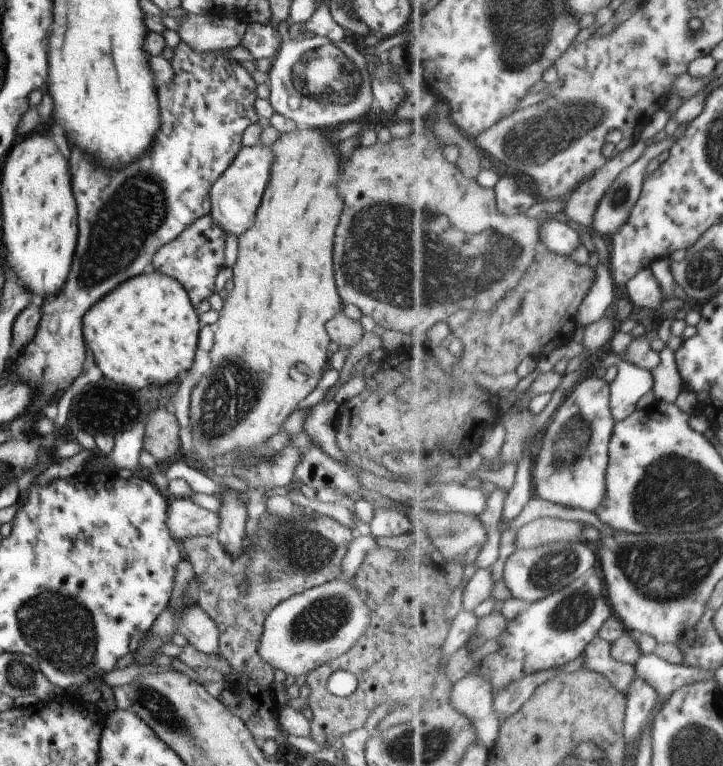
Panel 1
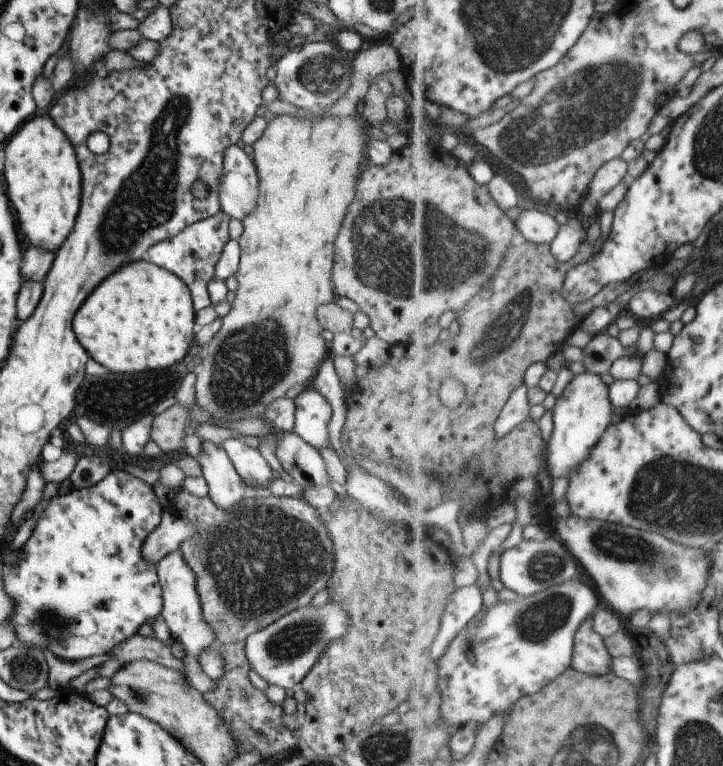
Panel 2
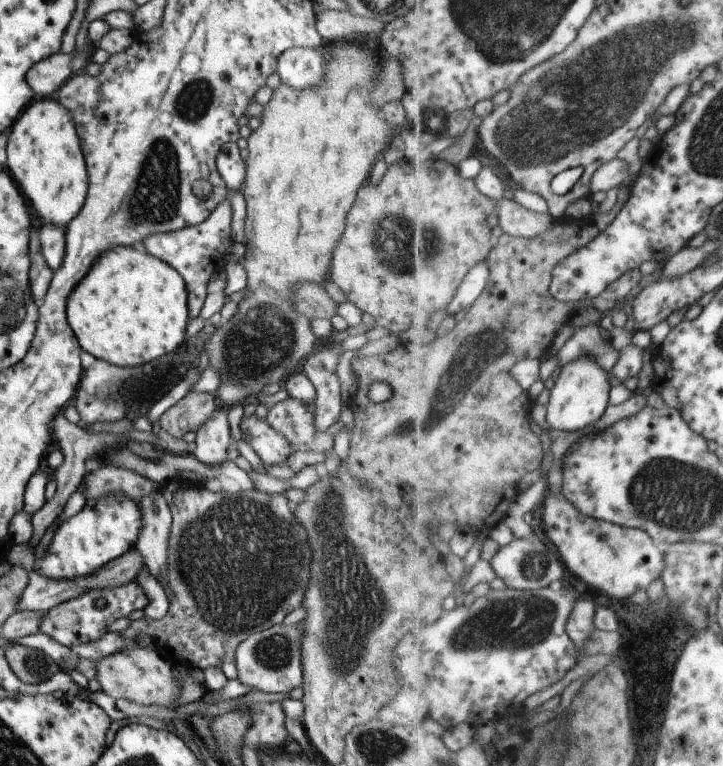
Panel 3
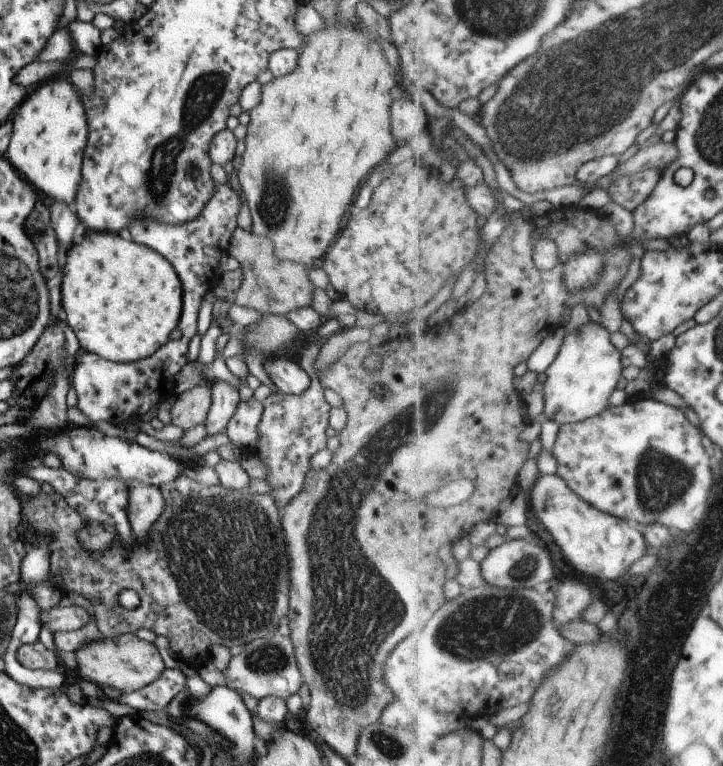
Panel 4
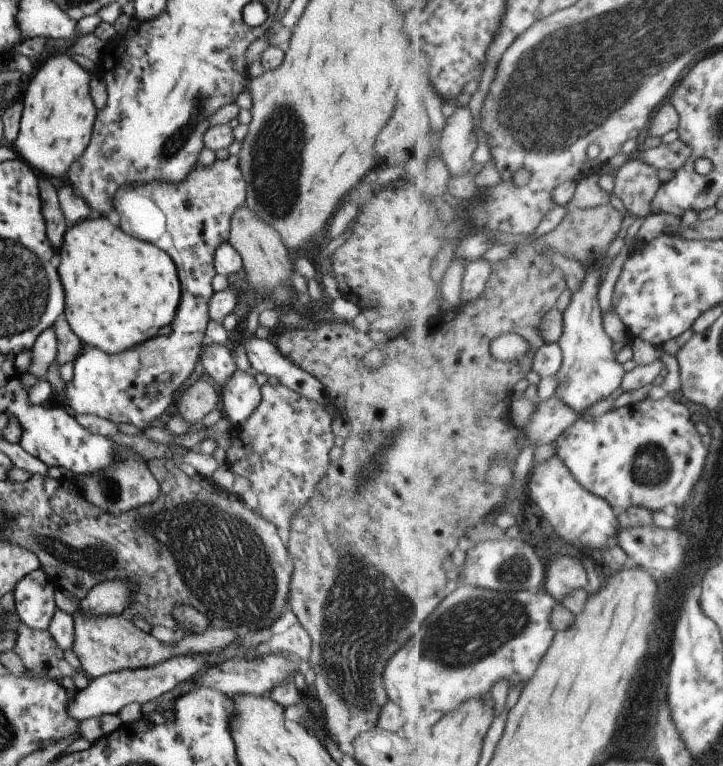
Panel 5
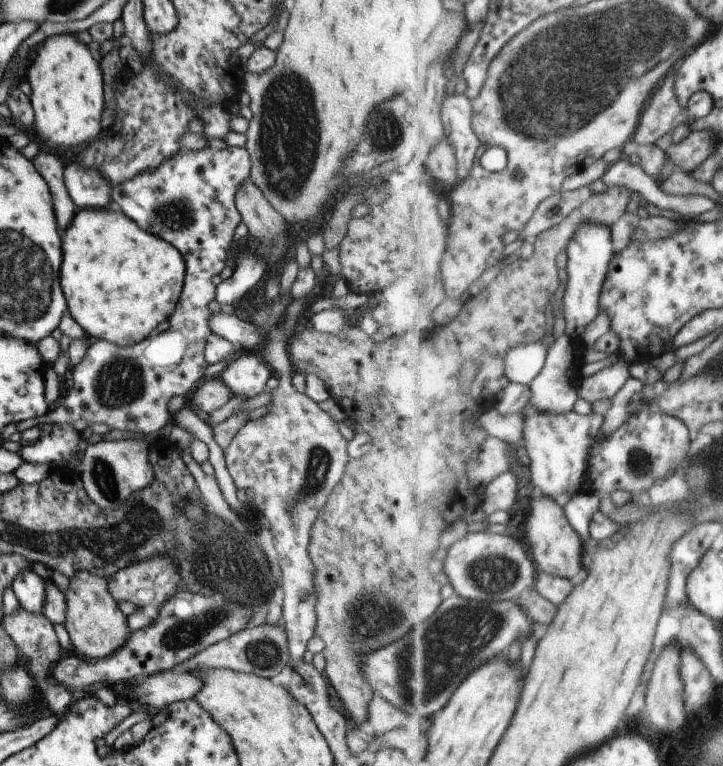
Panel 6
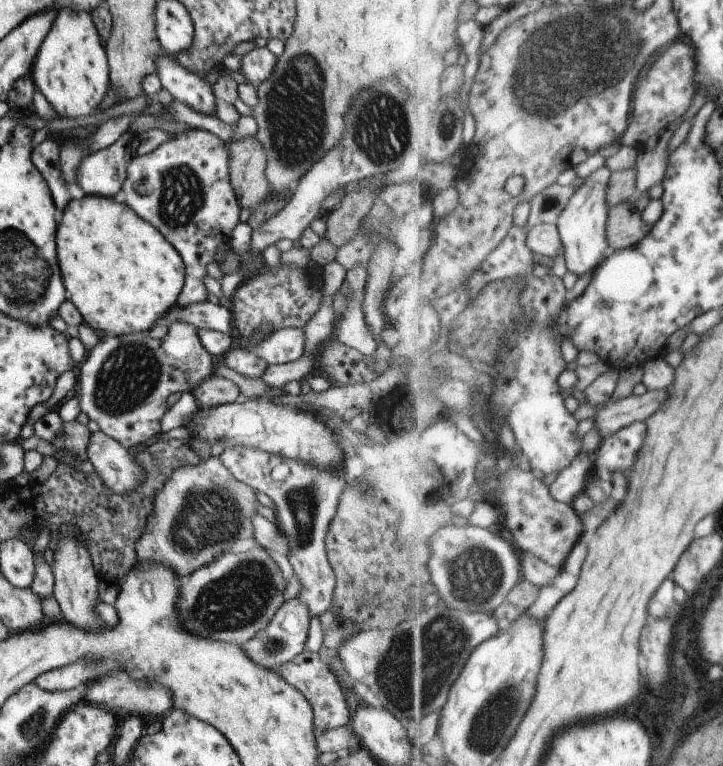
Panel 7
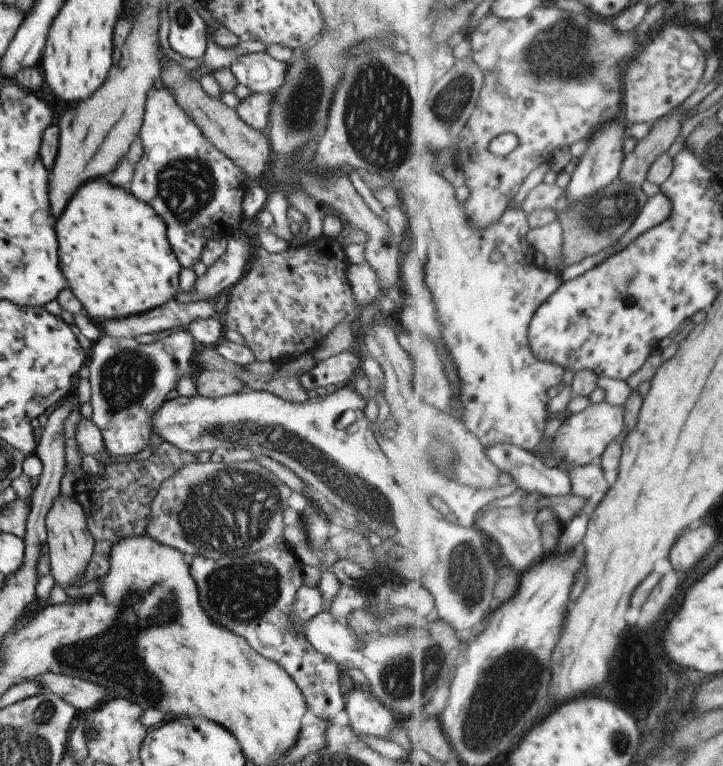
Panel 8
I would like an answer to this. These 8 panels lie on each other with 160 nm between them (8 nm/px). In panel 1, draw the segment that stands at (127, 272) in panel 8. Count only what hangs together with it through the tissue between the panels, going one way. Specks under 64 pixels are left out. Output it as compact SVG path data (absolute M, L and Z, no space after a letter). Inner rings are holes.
M156 271L139 274L137 278L129 278L115 286L105 298L93 304L81 320L82 338L86 347L93 354L96 366L102 377L114 384L129 386L133 390L145 387L156 387L163 384L172 387L175 380L184 376L190 370L194 353L197 348L197 338L201 325L198 314L190 304L183 286Z

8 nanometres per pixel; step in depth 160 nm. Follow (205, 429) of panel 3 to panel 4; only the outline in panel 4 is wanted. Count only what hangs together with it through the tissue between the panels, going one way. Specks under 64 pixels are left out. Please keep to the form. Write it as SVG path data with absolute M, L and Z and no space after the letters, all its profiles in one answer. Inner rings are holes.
M210 378L210 407L203 424L211 435L223 432L238 403L238 390L227 382Z

